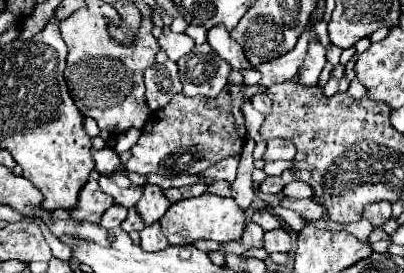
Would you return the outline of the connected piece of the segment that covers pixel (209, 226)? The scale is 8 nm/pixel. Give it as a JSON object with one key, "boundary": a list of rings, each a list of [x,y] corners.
{"boundary":[[[204,193],[194,199],[184,199],[174,203],[166,215],[160,219],[162,233],[170,241],[170,245],[190,245],[196,239],[212,239],[212,241],[236,241],[242,237],[246,227],[246,211],[238,207],[232,197],[218,197],[212,193]]]}

